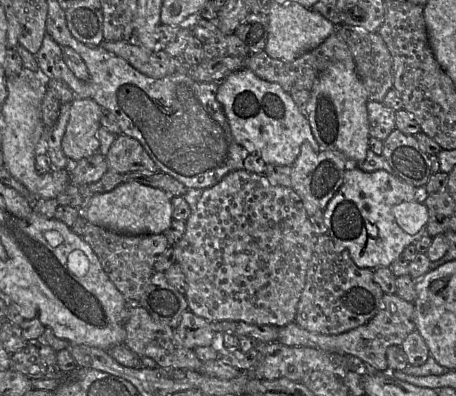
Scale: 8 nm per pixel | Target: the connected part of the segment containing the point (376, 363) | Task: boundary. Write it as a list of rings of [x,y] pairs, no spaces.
[[[385,294],[381,299],[379,312],[366,324],[337,335],[324,335],[309,332],[296,323],[279,327],[277,342],[286,346],[311,347],[328,353],[349,355],[363,362],[369,370],[389,371],[386,351],[390,346],[401,345],[407,336],[416,330],[414,303],[403,300],[396,294]]]

